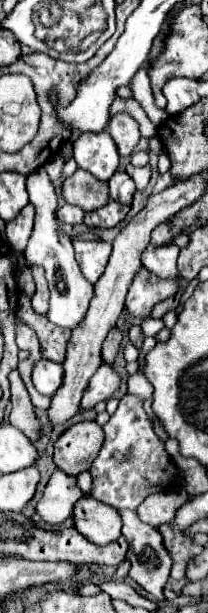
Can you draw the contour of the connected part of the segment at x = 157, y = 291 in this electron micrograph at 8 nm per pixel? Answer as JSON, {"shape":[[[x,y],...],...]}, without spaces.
{"shape":[[[141,268],[129,288],[125,308],[137,318],[147,318],[151,308],[157,302],[173,296],[177,288],[177,280],[159,280],[155,274],[149,274],[145,268]]]}

